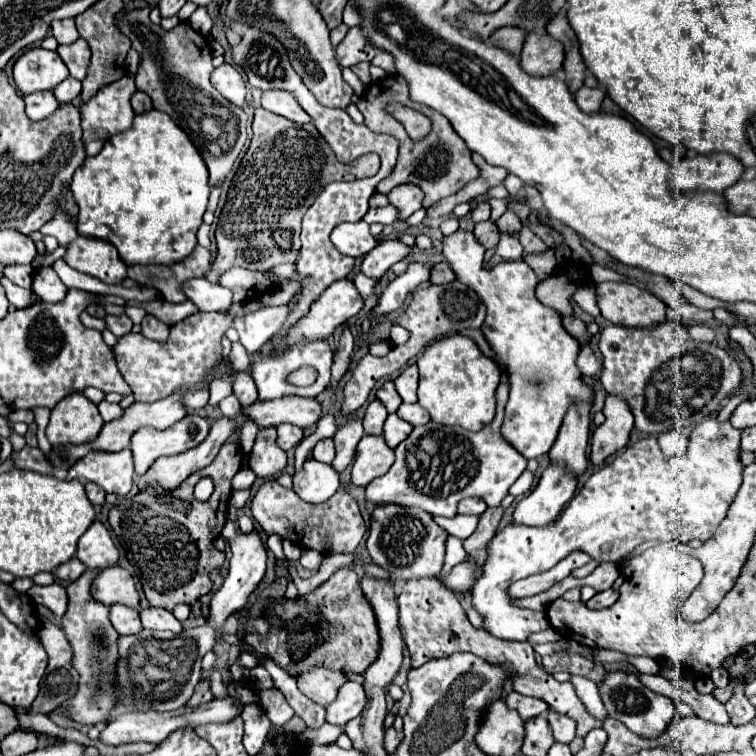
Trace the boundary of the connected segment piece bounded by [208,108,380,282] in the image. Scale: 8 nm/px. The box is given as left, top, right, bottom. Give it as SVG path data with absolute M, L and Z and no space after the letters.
M264 108L254 110L252 132L254 138L232 178L226 204L220 212L216 228L218 256L208 272L210 282L216 282L232 266L268 270L282 262L296 262L300 250L300 220L320 190L336 180L374 176L380 166L378 154L364 154L350 164L340 164L314 124L296 124Z

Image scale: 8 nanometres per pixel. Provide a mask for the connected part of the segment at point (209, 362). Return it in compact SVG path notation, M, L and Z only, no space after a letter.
M254 300L254 302L234 304L228 312L198 312L198 314L186 316L184 320L176 322L170 328L170 338L164 344L132 332L120 336L112 346L112 354L116 358L120 374L132 386L134 400L156 402L160 398L166 398L174 390L188 386L190 392L184 396L184 404L190 410L204 408L208 402L208 388L196 388L196 384L204 382L212 366L218 360L222 360L222 342L220 342L222 334L232 326L232 318L236 318L236 314L250 314L260 308L264 306L258 300Z

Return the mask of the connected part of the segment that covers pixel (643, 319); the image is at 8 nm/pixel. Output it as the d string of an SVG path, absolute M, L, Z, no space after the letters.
M602 282L596 294L602 316L612 324L648 328L666 320L664 302L632 282Z

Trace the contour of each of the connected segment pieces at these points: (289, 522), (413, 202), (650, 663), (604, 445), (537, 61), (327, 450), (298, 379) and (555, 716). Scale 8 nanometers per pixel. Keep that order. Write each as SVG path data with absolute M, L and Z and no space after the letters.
M276 480L264 482L264 486L252 498L252 516L262 526L266 534L280 534L282 538L292 540L296 546L314 548L322 552L324 534L332 536L332 548L340 554L352 552L366 532L366 524L360 516L356 500L348 492L336 492L332 498L320 504L304 502L294 490L282 488Z
M408 182L408 184L400 184L400 186L392 188L388 198L390 198L390 204L400 210L400 220L406 220L416 210L422 208L424 192L418 186L410 186L410 182Z
M636 656L636 658L630 658L630 662L632 662L640 672L644 672L644 674L656 674L656 672L660 670L660 664L658 664L656 660L650 660L650 658L640 658L640 656Z
M606 398L604 416L606 422L594 430L590 440L590 462L594 466L602 466L608 456L622 450L634 428L634 416L628 404L620 398Z
M526 34L520 66L532 76L550 76L564 62L564 46L550 34Z
M332 438L320 440L320 442L314 446L312 456L314 456L314 460L318 460L318 462L330 464L330 462L334 460L334 442L332 442Z
M304 367L300 368L300 370L296 370L288 380L292 382L292 384L296 384L296 386L306 387L310 384L314 383L317 377L317 372L312 367Z
M550 710L550 712L548 712L548 724L550 724L552 732L554 732L556 742L564 742L564 744L568 744L568 742L574 738L576 722L574 722L572 718L562 716L562 714Z

